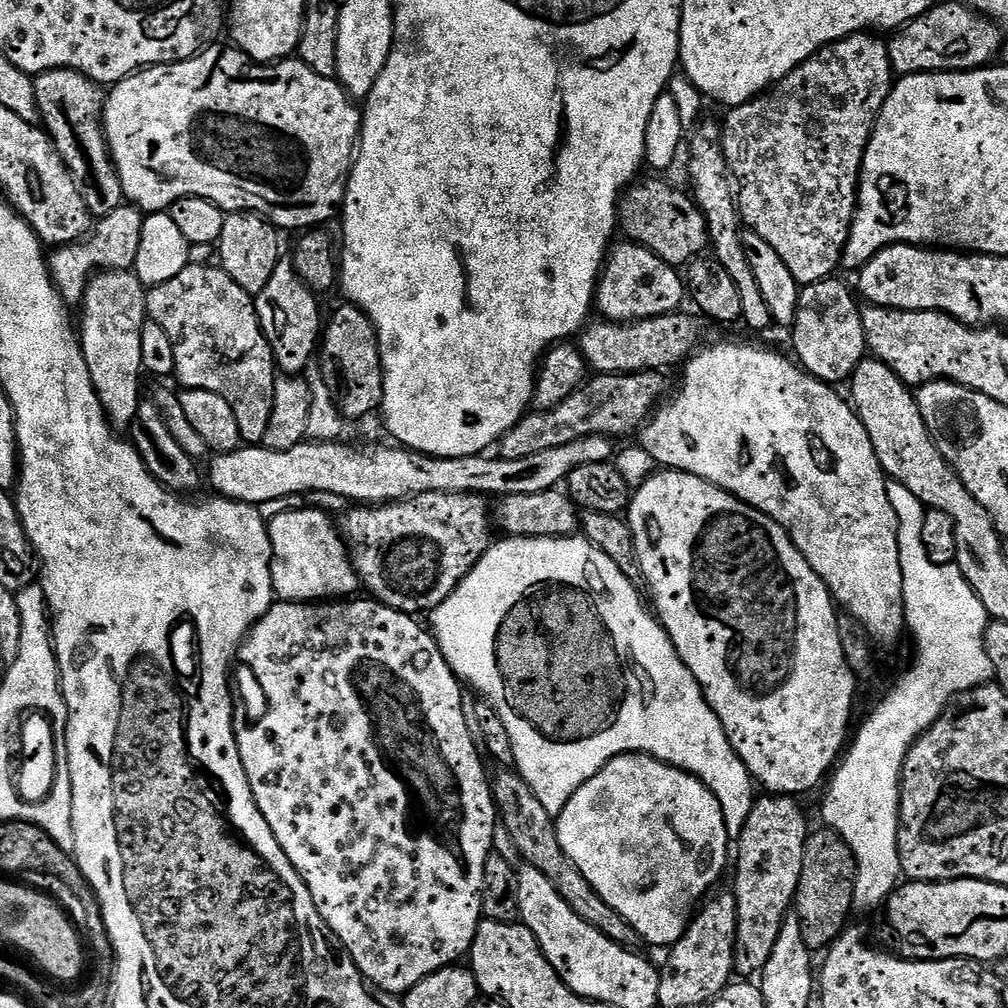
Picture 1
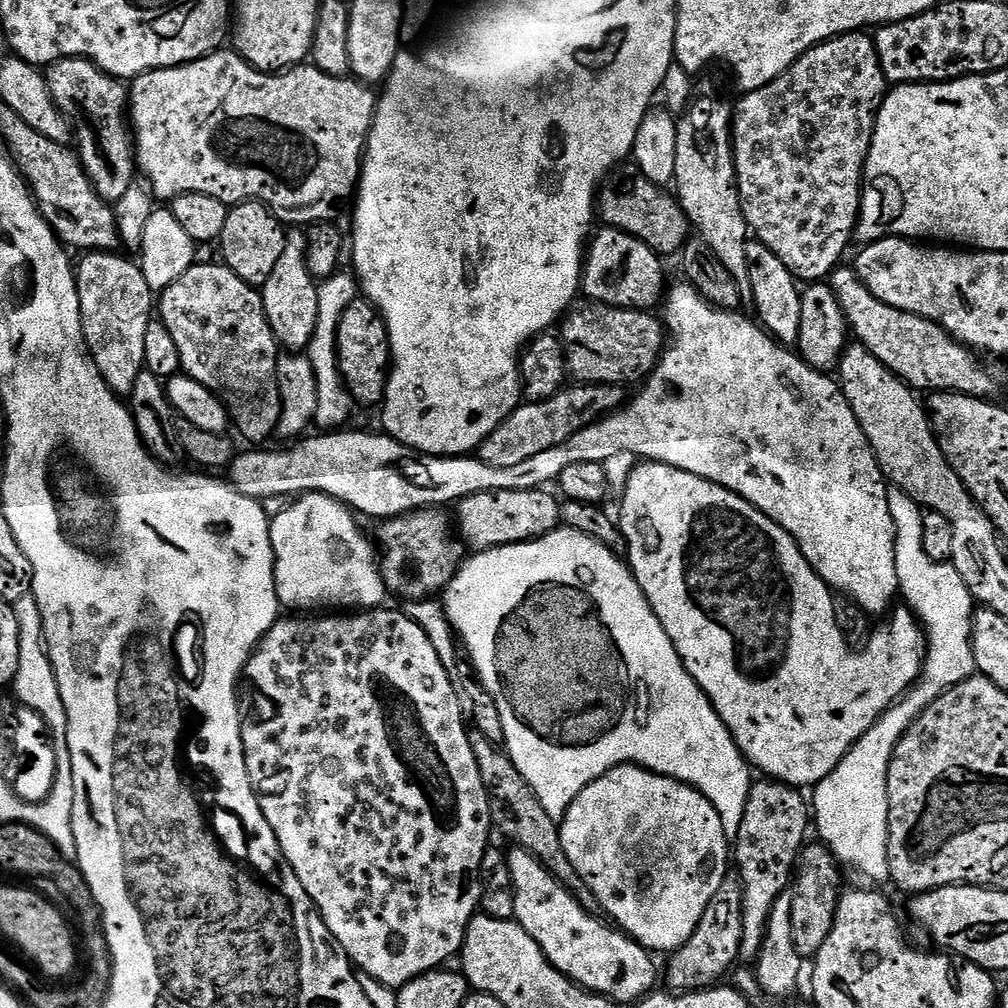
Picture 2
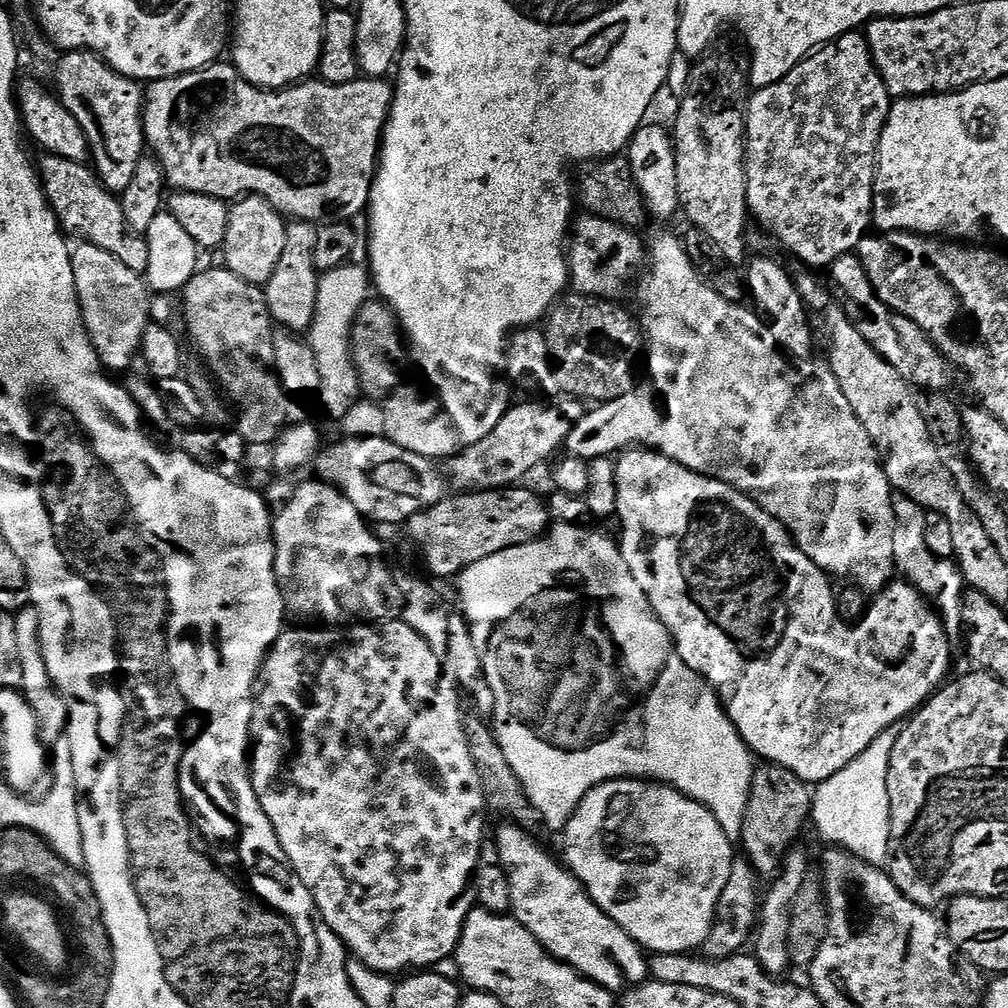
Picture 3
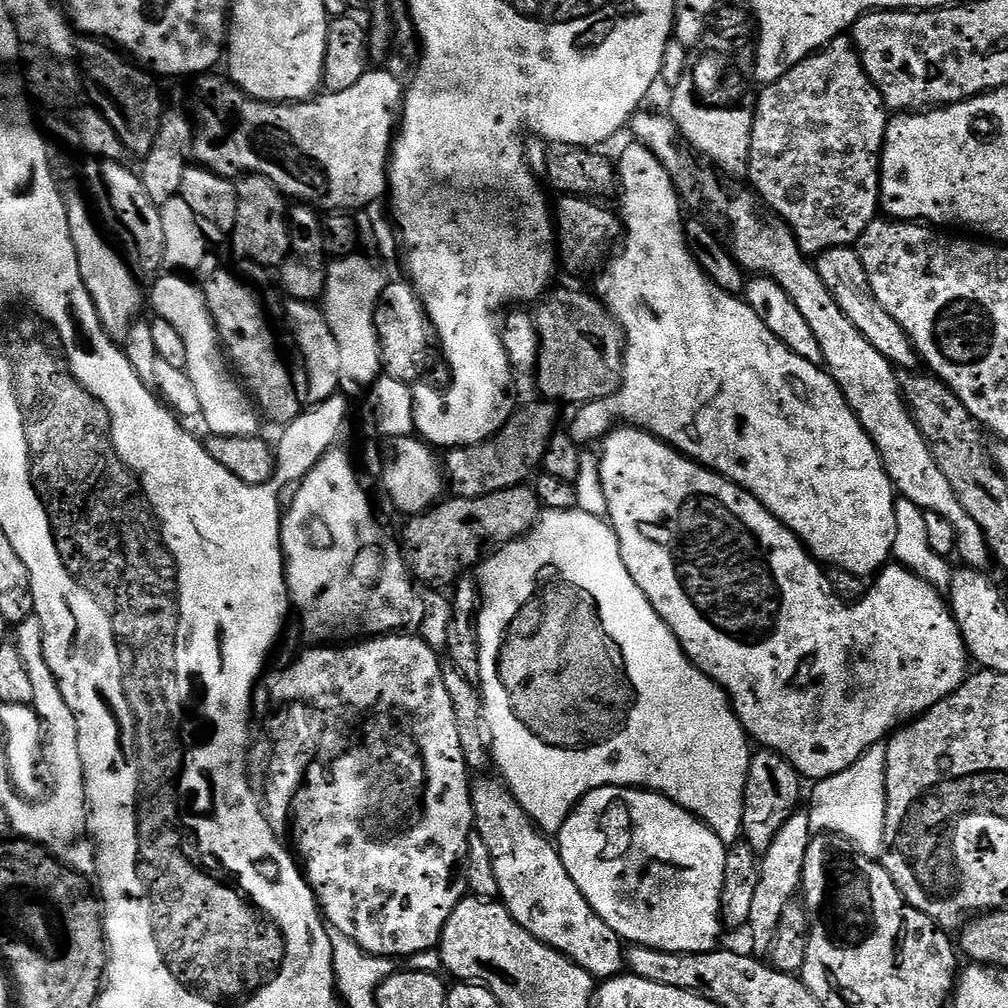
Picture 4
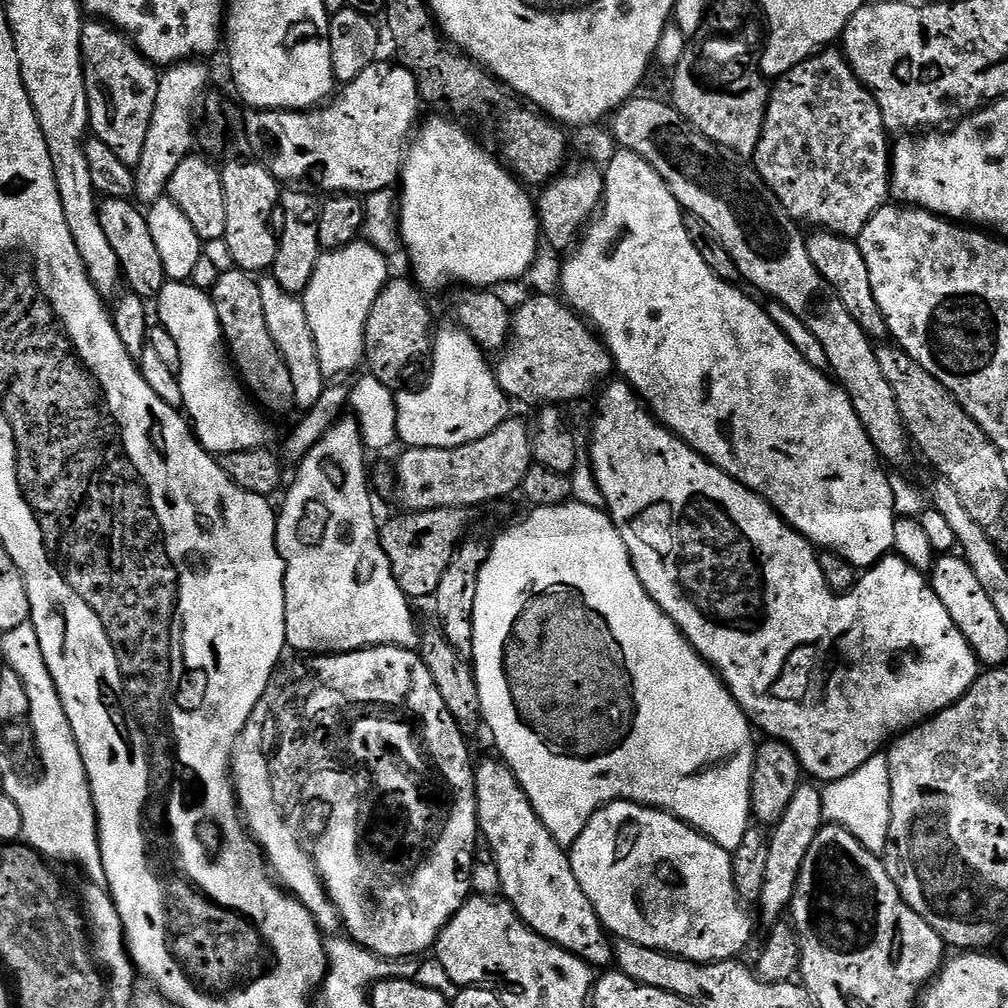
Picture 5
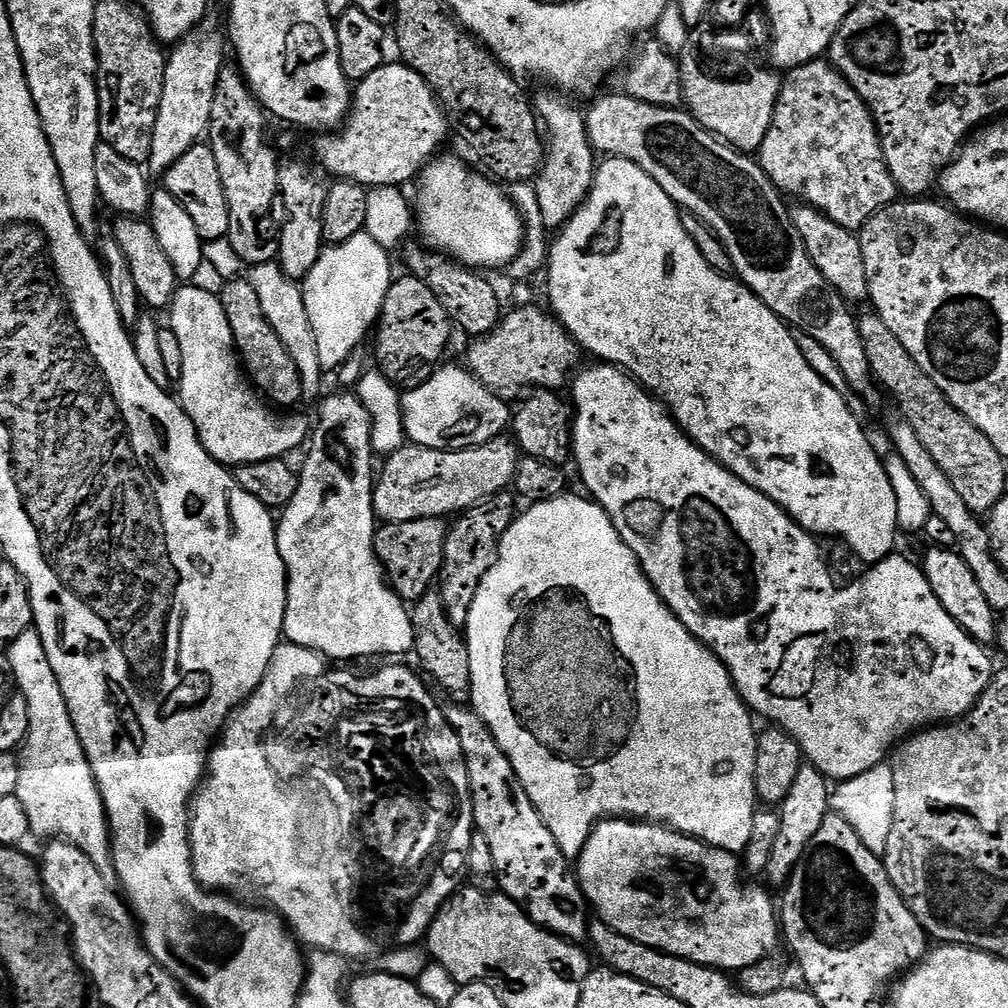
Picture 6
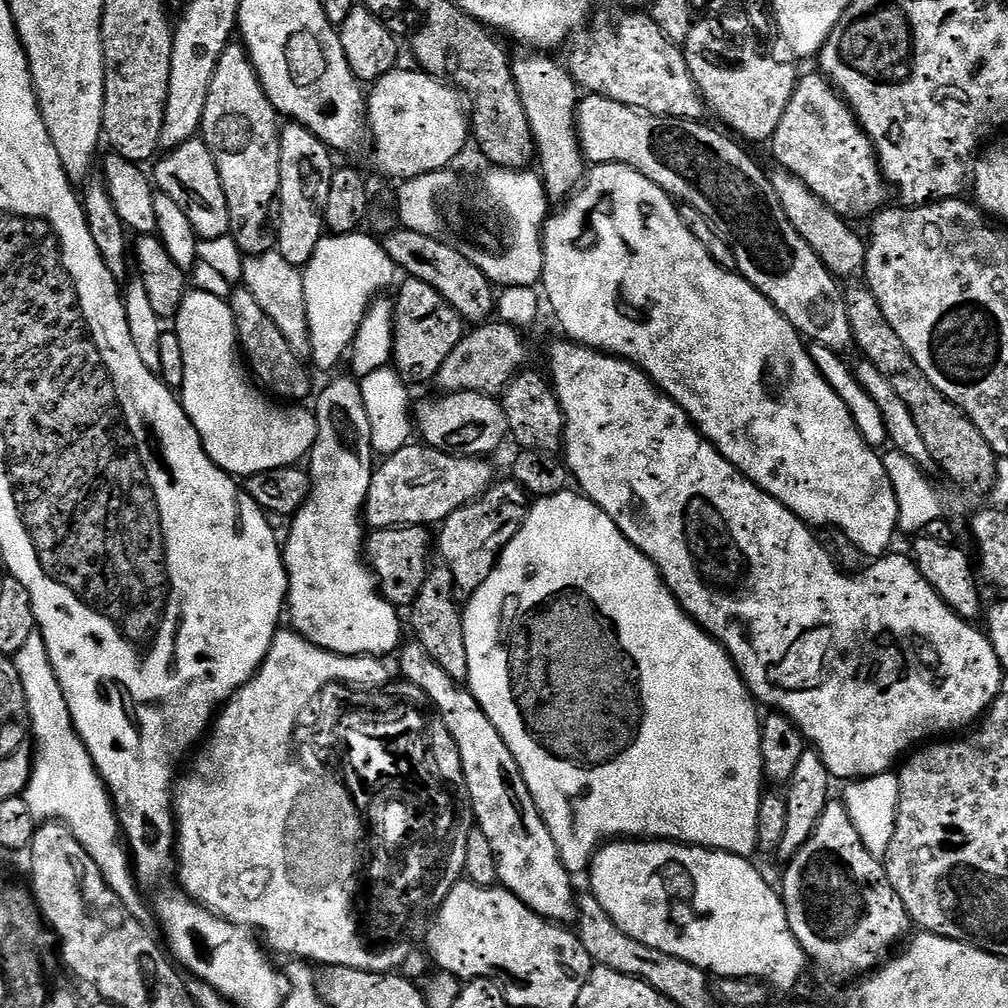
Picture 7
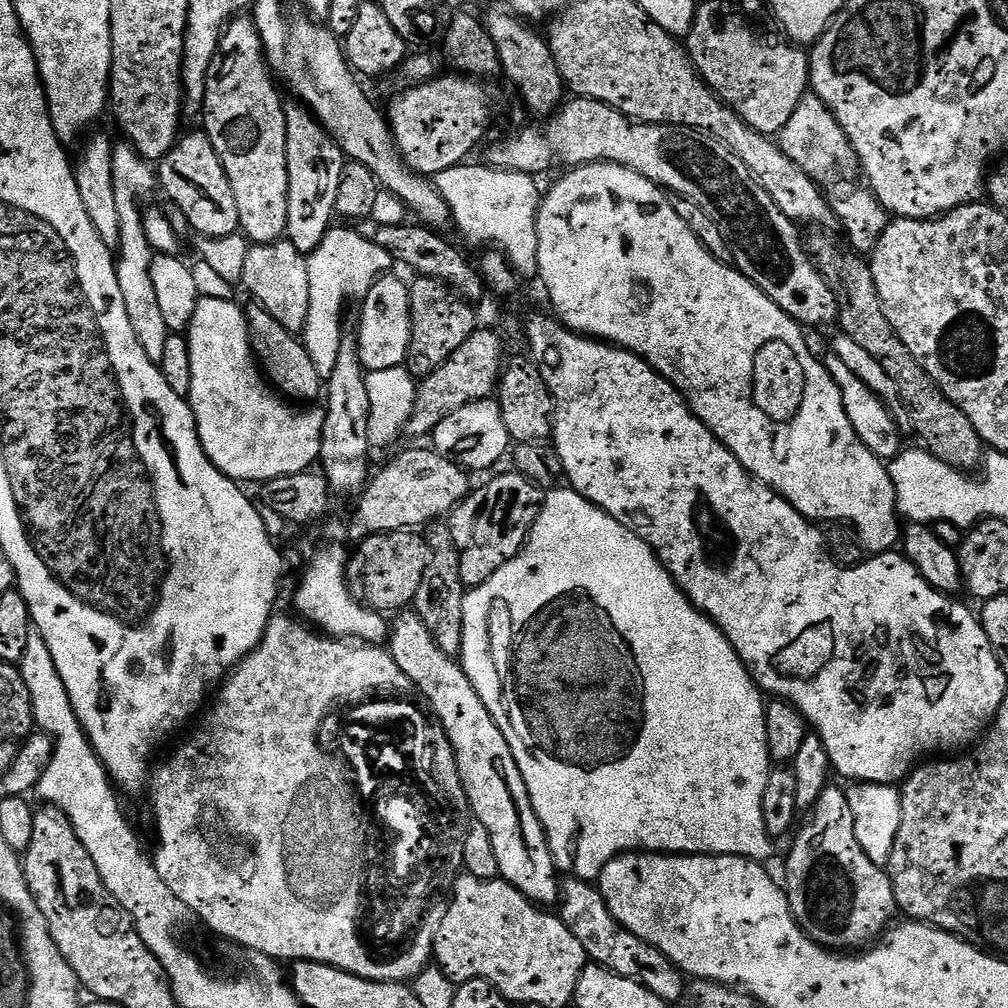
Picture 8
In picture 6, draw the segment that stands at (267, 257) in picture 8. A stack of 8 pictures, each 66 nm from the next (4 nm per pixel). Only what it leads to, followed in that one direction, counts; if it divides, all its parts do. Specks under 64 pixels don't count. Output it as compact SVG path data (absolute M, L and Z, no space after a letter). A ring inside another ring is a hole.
M276 262L251 265L247 269L246 278L250 286L258 290L258 302L262 302L262 314L266 314L266 322L270 322L274 334L282 338L282 346L286 346L290 358L294 358L294 366L304 387L303 399L315 401L321 395L320 383L326 377L326 371L321 364L322 358L318 354L316 328L310 326L310 314L306 314L303 287L297 281L291 280Z

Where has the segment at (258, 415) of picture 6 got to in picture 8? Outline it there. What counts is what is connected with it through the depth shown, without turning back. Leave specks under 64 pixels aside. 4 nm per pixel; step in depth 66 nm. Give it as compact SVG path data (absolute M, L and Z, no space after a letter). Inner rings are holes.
M205 295L196 304L186 335L190 346L190 394L186 399L192 406L200 441L212 465L237 482L263 482L309 471L320 458L322 430L326 427L323 411L312 408L316 406L293 406L273 391L252 355L245 309L232 300Z

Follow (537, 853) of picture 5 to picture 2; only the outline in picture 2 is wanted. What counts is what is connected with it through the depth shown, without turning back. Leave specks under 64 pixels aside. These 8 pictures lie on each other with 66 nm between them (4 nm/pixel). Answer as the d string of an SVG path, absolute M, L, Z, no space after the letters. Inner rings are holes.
M513 847L511 851L507 853L507 857L510 878L514 878L514 890L516 891L514 898L515 921L523 926L526 934L530 934L530 938L534 938L538 942L538 946L546 954L548 961L563 976L569 976L575 984L588 989L589 992L597 992L599 996L609 996L611 1000L617 1000L622 1006L632 1003L635 1005L657 987L656 964L651 960L653 957L650 955L649 949L643 948L639 942L625 934L619 927L595 920L597 917L593 913L587 912L576 901L575 896L560 883L560 880L554 878L550 874L550 870L546 870L546 866L542 866L542 862L538 862L538 858L534 858L534 854L518 847Z

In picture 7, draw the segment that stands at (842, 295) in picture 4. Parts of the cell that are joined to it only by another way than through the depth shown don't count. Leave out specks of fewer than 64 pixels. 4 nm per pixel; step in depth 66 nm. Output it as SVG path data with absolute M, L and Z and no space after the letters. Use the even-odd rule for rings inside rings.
M776 170L771 173L770 179L774 186L774 194L778 194L778 202L782 202L782 210L786 210L786 218L790 218L790 226L802 234L802 238L820 255L820 261L827 266L828 271L837 278L844 276L859 277L864 271L864 259L868 253L865 237L859 236L851 228L849 221L834 211L806 182L794 178L789 172Z

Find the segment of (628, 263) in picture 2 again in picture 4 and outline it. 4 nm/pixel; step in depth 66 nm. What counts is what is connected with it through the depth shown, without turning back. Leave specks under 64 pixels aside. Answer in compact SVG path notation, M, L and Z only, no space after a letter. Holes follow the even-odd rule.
M564 194L559 199L560 201L557 204L555 201L554 204L554 224L558 229L558 256L562 261L562 268L564 264L565 270L568 272L593 271L592 273L595 273L609 259L608 247L615 240L617 243L621 239L621 217L617 213L615 216L610 209L603 208L600 205L603 203L587 196Z

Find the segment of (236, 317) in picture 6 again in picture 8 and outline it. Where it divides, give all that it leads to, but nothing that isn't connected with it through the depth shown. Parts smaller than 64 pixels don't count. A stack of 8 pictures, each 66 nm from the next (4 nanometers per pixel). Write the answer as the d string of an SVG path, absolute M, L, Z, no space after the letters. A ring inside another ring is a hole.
M252 302L249 305L246 308L246 315L248 337L252 343L252 355L256 357L269 385L285 397L293 396L293 398L288 397L293 401L315 401L312 399L319 392L321 395L322 392L322 378L318 374L318 366L314 366L314 358L310 358L310 354L306 350L303 339L288 332L286 326L282 326L282 322L276 321L260 304Z

